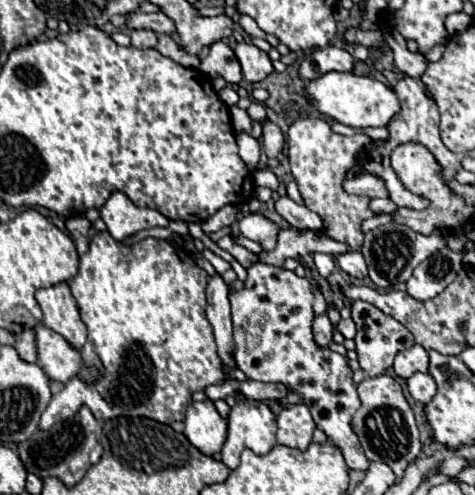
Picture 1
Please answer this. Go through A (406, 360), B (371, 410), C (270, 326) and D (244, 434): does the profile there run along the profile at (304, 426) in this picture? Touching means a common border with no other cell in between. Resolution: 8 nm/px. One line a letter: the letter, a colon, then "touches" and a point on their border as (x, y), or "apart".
A: apart
B: apart
C: touches (310, 413)
D: touches (276, 422)

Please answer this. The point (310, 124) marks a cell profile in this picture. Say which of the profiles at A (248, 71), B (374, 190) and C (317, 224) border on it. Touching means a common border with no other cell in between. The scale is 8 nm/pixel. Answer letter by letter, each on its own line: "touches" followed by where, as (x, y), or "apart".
A: apart
B: touches (352, 193)
C: touches (316, 213)

